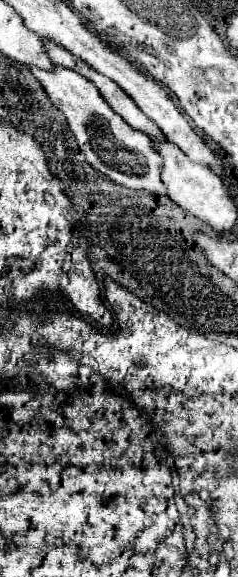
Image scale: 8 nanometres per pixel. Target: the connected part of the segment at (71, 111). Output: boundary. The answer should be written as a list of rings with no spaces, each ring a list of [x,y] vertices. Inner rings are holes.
[[[55,66],[53,72],[31,68],[35,78],[43,84],[51,102],[63,102],[63,114],[69,126],[77,126],[77,144],[85,154],[87,162],[101,174],[109,174],[117,184],[131,180],[131,190],[147,190],[157,196],[167,196],[165,184],[161,182],[161,156],[153,148],[153,142],[147,134],[131,128],[121,116],[117,116],[111,106],[101,98],[99,90],[73,70]]]

